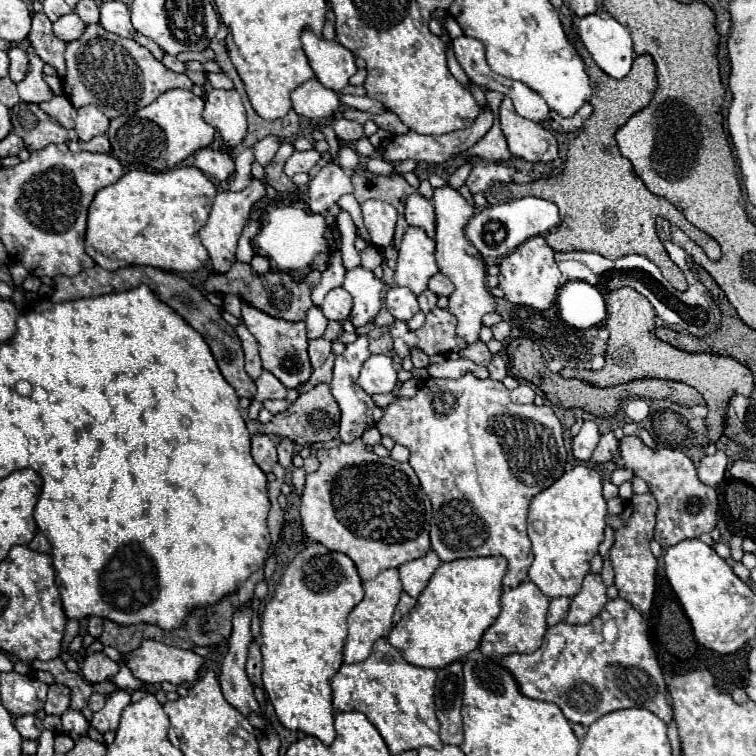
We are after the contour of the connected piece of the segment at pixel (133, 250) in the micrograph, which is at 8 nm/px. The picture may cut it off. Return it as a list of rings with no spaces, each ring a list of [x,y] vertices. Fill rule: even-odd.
[[[178,166],[166,172],[126,172],[116,184],[102,188],[88,210],[86,254],[106,270],[126,266],[154,266],[166,272],[196,272],[208,262],[208,250],[200,242],[200,228],[206,224],[216,186],[196,166]]]

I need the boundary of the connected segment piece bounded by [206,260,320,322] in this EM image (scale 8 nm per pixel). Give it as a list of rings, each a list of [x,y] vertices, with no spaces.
[[[236,260],[232,264],[230,272],[210,276],[206,280],[206,290],[208,292],[216,292],[216,294],[228,294],[228,292],[236,294],[242,300],[246,300],[248,304],[260,308],[262,312],[268,312],[270,316],[296,322],[296,320],[304,320],[306,312],[314,306],[312,300],[310,300],[310,292],[312,292],[312,288],[318,282],[320,282],[320,272],[316,268],[310,270],[304,278],[296,280],[292,274],[288,274],[288,272],[276,272],[276,270],[270,270],[266,274],[254,274],[250,264]]]

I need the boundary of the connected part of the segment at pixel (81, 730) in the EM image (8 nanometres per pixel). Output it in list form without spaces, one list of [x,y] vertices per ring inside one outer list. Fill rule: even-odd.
[[[66,712],[62,716],[62,726],[64,726],[64,732],[72,740],[78,740],[80,736],[84,736],[88,732],[88,722],[80,712]]]

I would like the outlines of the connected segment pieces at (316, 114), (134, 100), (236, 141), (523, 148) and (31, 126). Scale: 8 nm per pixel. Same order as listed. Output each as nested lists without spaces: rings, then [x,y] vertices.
[[[312,78],[302,86],[298,86],[290,94],[290,102],[296,114],[306,116],[310,120],[328,120],[340,108],[338,94],[322,86],[318,78]]]
[[[100,24],[86,26],[86,32],[78,40],[68,44],[66,68],[68,74],[64,78],[64,84],[70,86],[70,102],[74,104],[74,108],[92,104],[100,108],[100,112],[104,112],[110,120],[122,114],[130,116],[138,112],[166,90],[192,90],[194,86],[186,74],[176,74],[168,70],[136,40],[106,32]]]
[[[210,90],[204,102],[204,120],[220,132],[230,158],[236,158],[236,148],[246,138],[246,112],[240,94],[236,90]]]
[[[504,96],[500,106],[500,122],[512,156],[532,164],[552,162],[558,156],[558,144],[552,132],[546,130],[542,124],[536,124],[516,114],[508,96]]]
[[[20,102],[12,108],[12,126],[14,134],[18,134],[30,152],[42,150],[48,144],[64,144],[68,142],[68,132],[44,114],[38,104]]]

